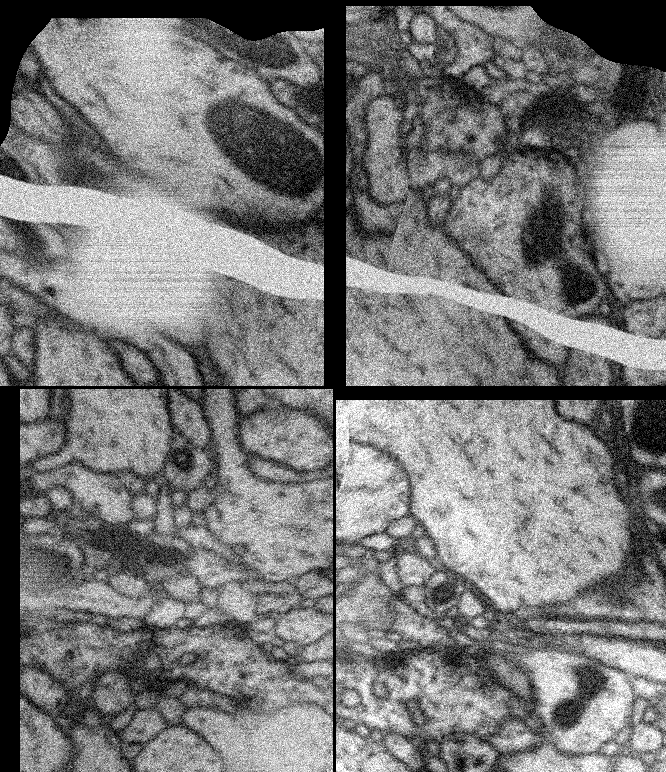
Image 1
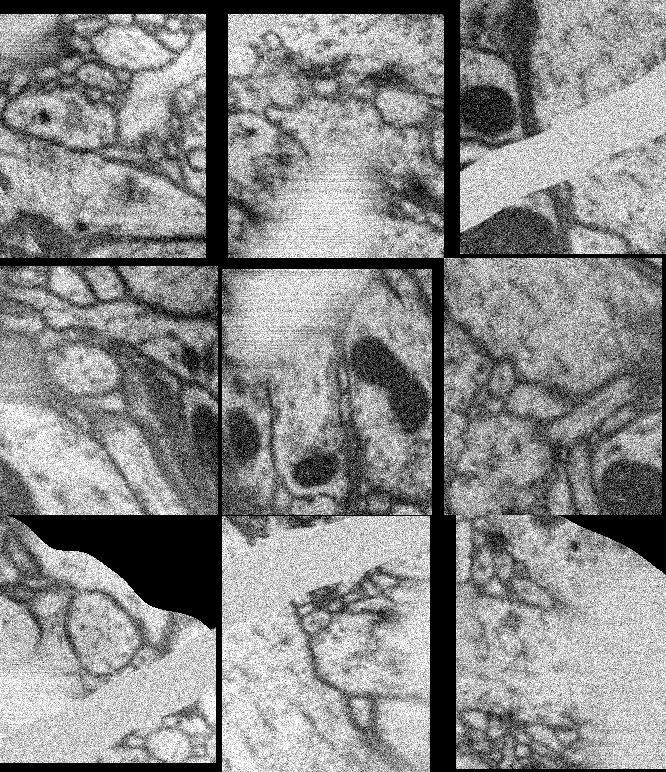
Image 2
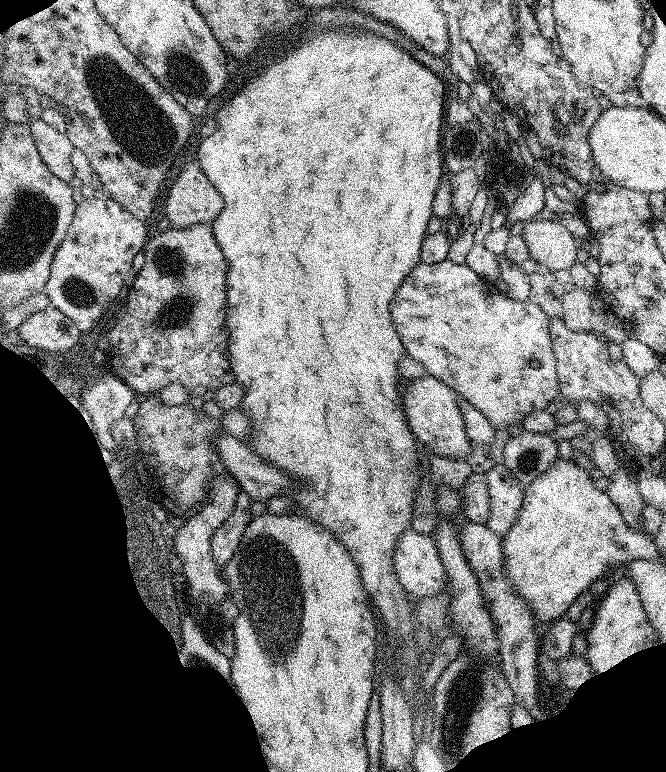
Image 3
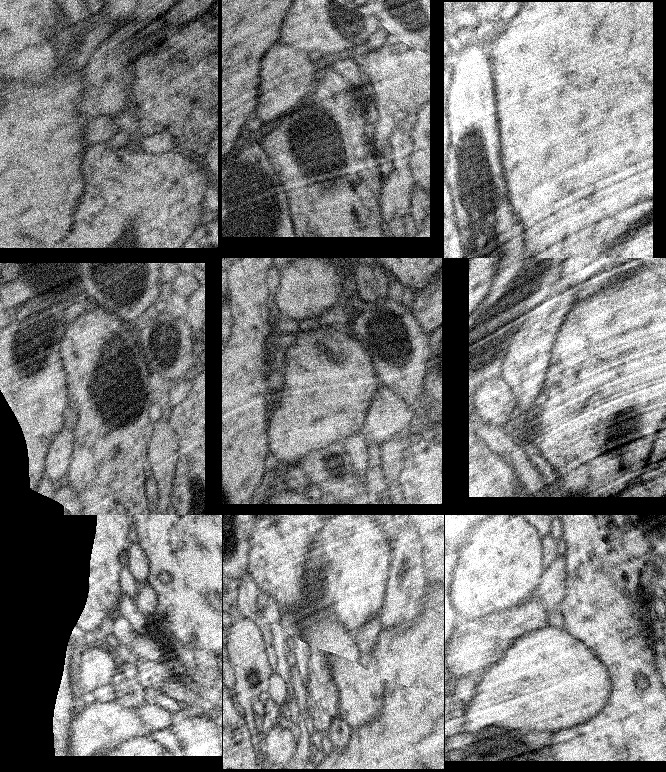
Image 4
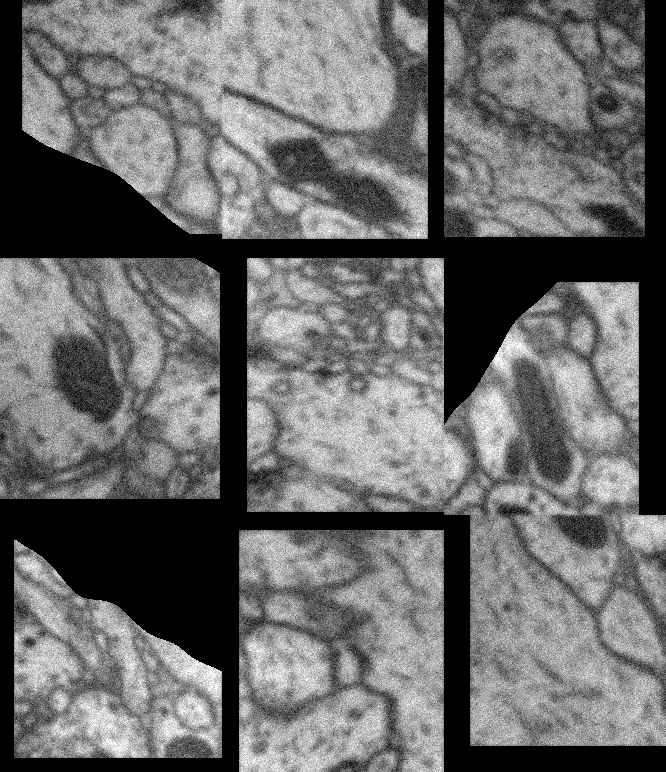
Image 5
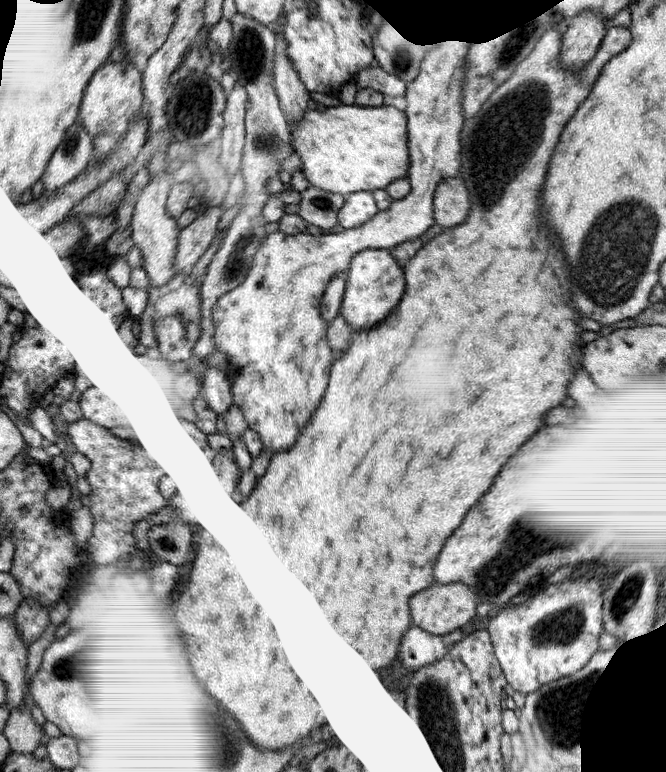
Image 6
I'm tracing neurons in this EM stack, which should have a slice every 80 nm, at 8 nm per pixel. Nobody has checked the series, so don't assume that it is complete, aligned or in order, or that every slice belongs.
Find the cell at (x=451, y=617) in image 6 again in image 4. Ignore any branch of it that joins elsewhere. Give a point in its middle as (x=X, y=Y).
(x=286, y=75)

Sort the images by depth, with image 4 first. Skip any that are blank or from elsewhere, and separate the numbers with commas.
4, 5, 2, 3, 1, 6

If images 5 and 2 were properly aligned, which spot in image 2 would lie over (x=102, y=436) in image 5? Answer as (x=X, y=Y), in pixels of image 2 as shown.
(x=618, y=441)

